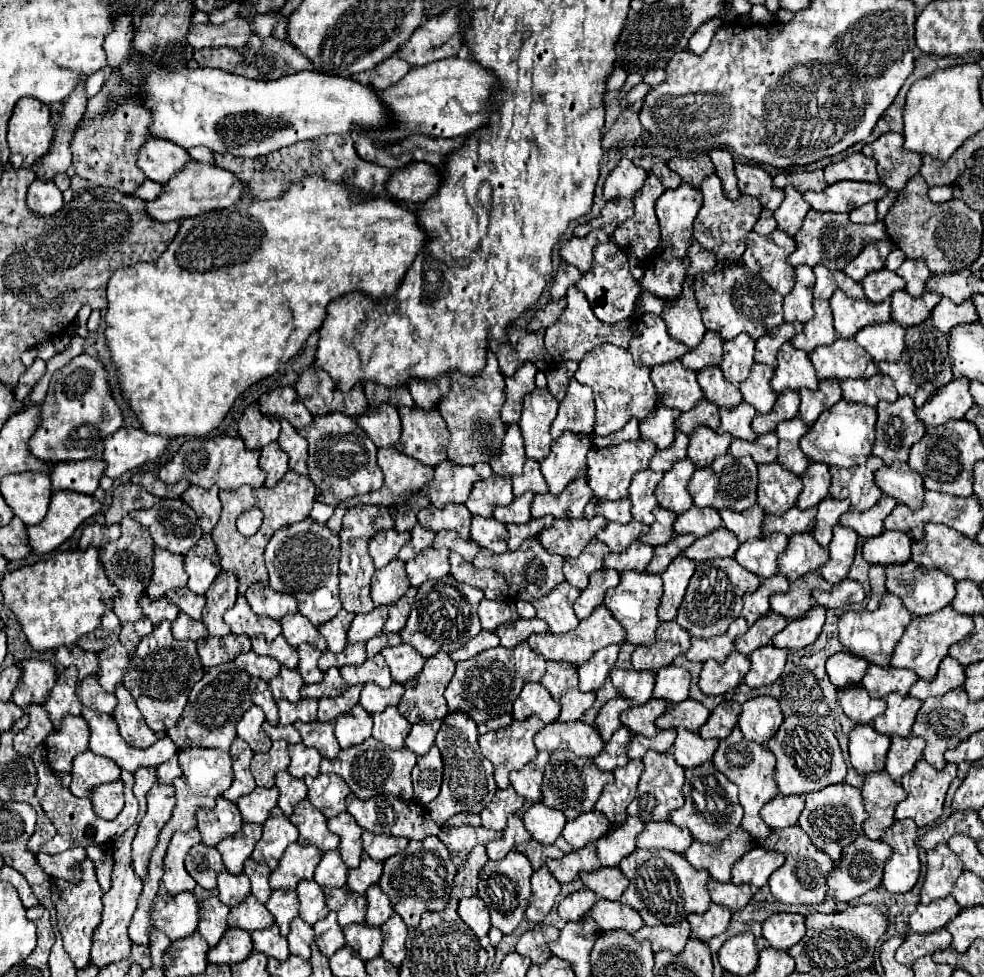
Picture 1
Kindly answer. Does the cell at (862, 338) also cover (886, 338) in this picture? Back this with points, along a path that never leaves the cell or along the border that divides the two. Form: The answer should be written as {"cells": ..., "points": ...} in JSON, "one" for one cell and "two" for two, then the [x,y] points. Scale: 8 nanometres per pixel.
{"cells":"one","points":[[875,336]]}

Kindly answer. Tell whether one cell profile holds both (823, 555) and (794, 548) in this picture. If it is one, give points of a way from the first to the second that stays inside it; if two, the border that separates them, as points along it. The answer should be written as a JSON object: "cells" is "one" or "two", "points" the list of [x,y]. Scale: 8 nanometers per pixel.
{"cells":"one","points":[[806,542]]}

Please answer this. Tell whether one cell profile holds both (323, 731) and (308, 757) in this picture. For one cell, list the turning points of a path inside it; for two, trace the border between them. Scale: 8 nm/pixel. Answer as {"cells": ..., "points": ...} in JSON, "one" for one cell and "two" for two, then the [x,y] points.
{"cells":"two","points":[[302,743],[305,746],[316,748],[321,753],[322,758]]}

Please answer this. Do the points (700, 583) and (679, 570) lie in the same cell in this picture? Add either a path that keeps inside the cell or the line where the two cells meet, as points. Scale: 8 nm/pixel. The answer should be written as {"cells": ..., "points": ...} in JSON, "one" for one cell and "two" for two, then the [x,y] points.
{"cells":"two","points":[[675,619],[676,615],[678,614],[679,606],[682,605],[682,601],[685,597],[689,582],[691,581],[693,574],[695,573],[696,563]]}

